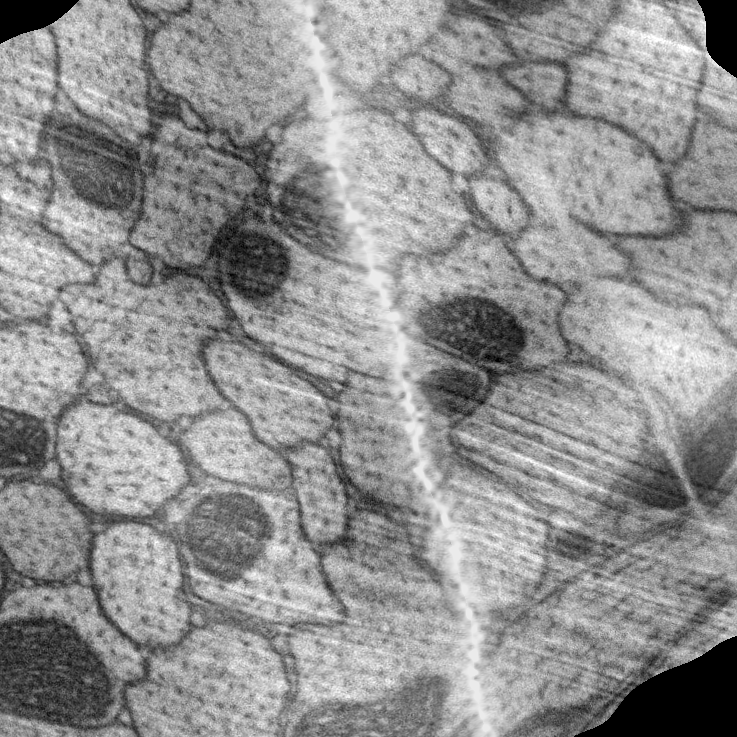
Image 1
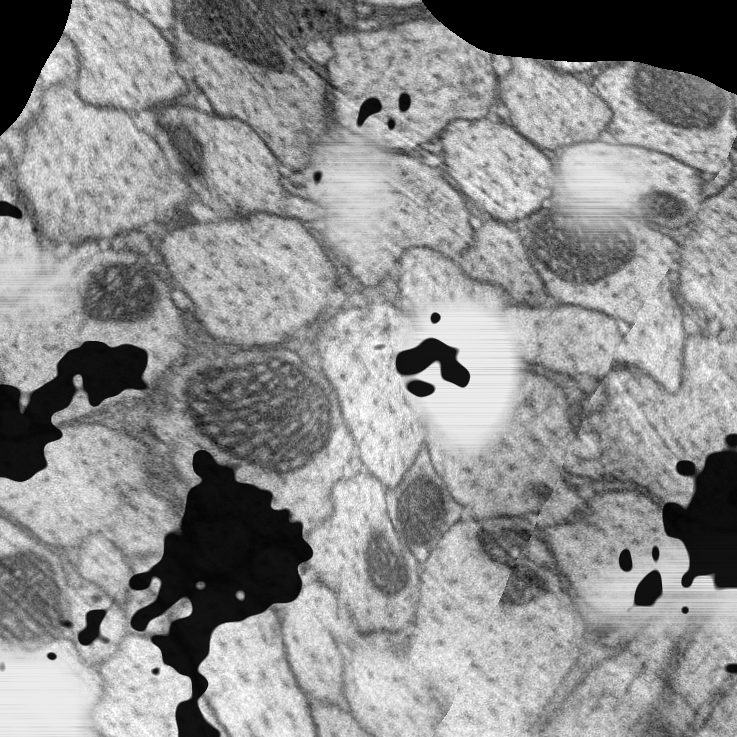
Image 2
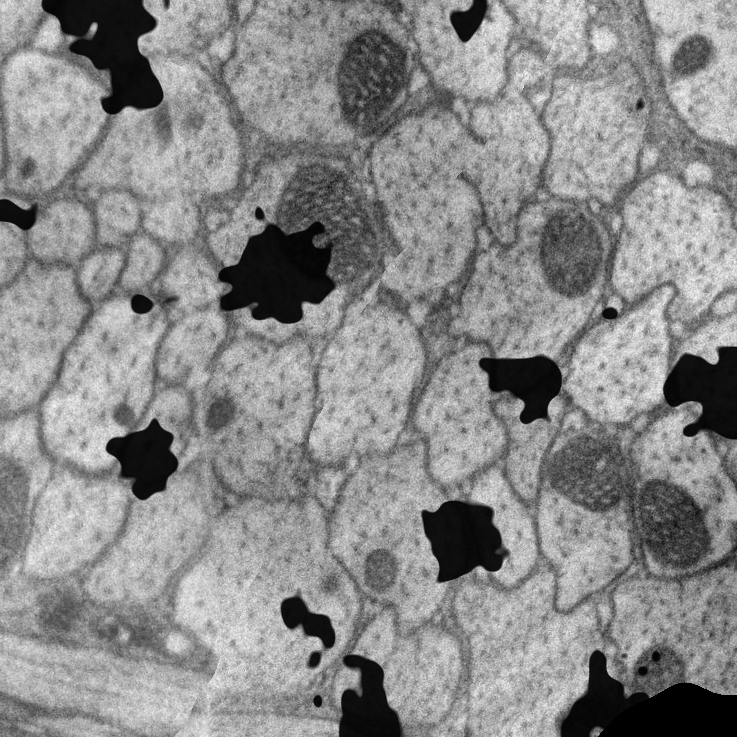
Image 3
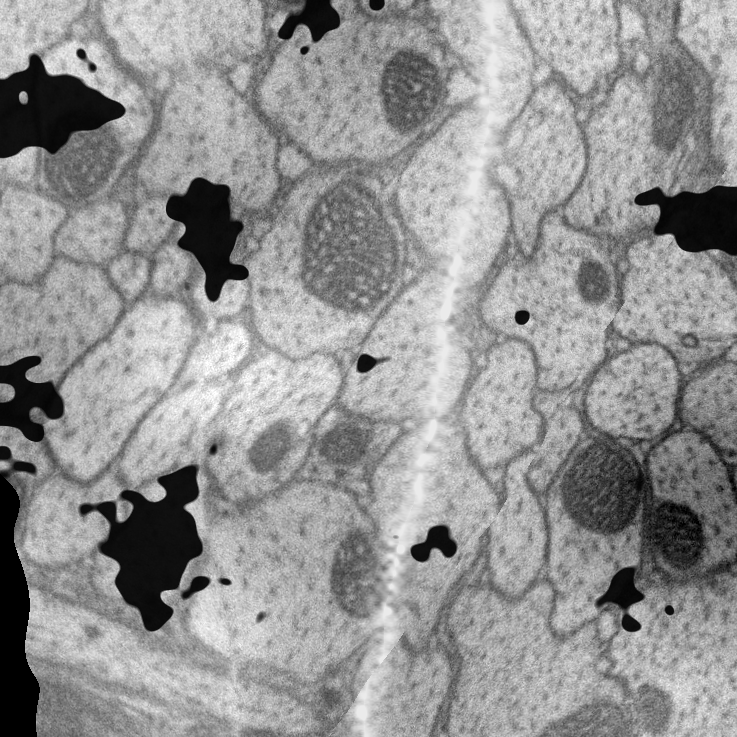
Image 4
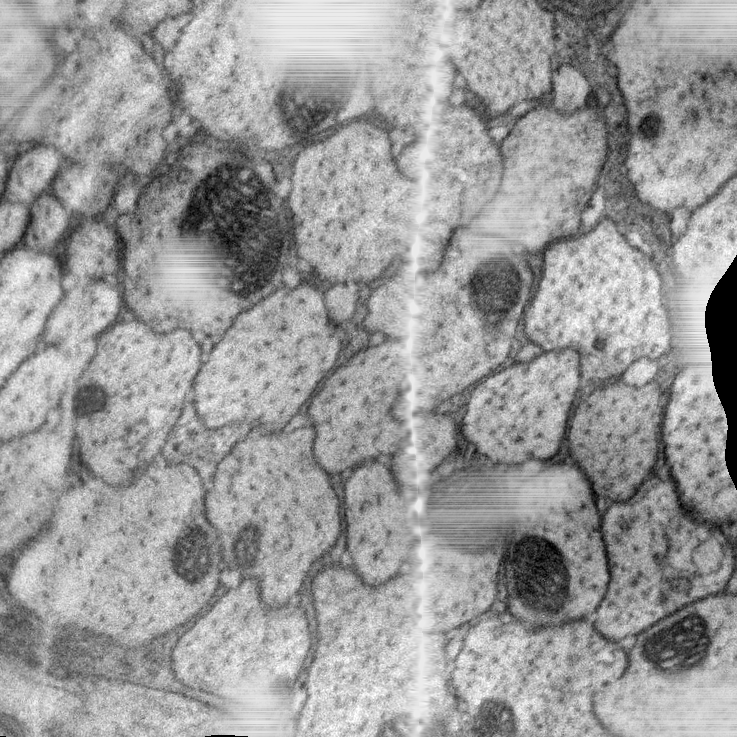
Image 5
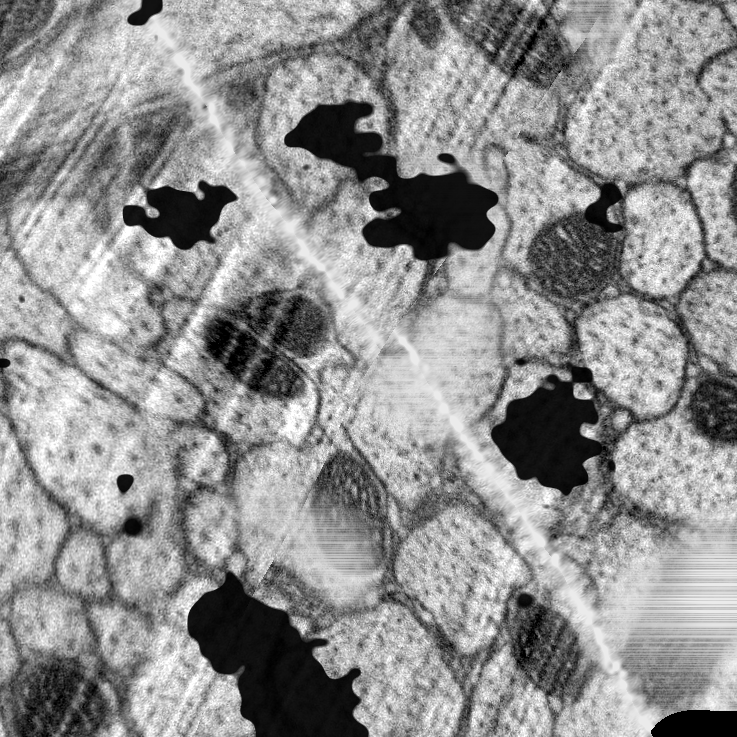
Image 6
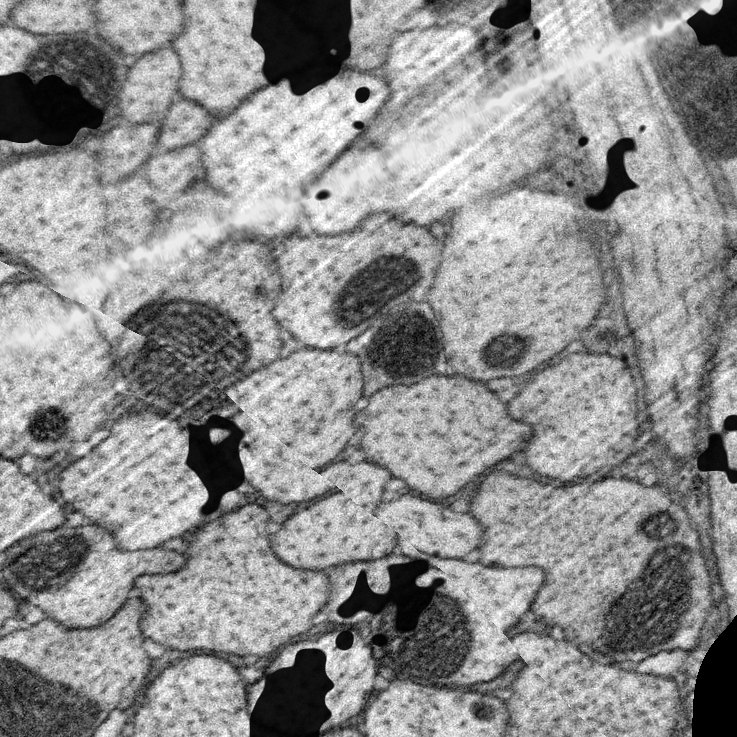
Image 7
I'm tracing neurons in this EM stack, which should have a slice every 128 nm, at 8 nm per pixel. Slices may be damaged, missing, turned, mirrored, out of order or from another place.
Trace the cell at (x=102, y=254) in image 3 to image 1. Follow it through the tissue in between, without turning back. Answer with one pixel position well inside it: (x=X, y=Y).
(x=545, y=83)

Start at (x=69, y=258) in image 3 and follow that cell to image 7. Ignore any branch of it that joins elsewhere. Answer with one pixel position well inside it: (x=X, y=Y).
(x=153, y=84)

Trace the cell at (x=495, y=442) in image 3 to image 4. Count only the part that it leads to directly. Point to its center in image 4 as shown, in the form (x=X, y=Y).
(x=501, y=417)

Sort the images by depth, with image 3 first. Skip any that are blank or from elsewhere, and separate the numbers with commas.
3, 5, 4, 2, 7, 6, 1

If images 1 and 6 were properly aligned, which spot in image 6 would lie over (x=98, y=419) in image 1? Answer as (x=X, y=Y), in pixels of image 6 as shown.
(x=635, y=410)

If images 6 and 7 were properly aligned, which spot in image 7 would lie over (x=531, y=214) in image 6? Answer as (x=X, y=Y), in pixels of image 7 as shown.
(x=460, y=603)

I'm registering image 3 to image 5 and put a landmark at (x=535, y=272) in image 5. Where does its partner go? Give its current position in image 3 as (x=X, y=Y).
(x=610, y=214)

